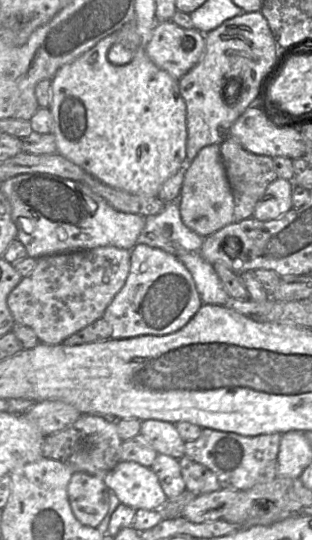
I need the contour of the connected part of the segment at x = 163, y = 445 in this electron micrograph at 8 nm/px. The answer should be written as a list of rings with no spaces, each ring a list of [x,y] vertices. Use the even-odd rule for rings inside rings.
[[[159,420],[141,421],[140,434],[152,445],[158,454],[179,460],[185,456],[185,441],[173,423]]]

